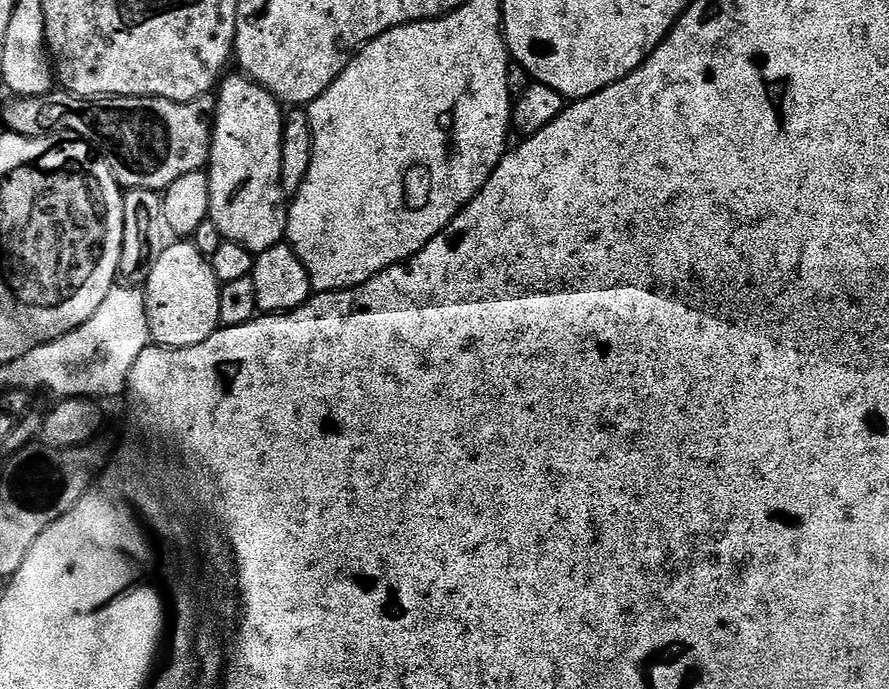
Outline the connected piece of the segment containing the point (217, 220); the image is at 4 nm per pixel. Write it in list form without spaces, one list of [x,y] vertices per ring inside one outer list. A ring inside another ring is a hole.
[[[225,75],[214,96],[216,111],[206,169],[210,182],[208,214],[225,240],[238,242],[259,254],[281,243],[288,231],[289,201],[280,181],[286,112],[281,101],[255,80],[235,75]]]

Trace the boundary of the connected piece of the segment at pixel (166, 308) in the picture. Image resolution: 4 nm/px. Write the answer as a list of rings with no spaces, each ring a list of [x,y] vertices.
[[[191,242],[169,243],[162,250],[158,262],[154,262],[154,270],[150,270],[146,281],[146,299],[148,302],[148,318],[150,332],[156,336],[161,345],[166,348],[185,348],[206,342],[210,334],[221,327],[220,323],[220,279],[214,274],[209,257],[203,256],[195,244]]]

